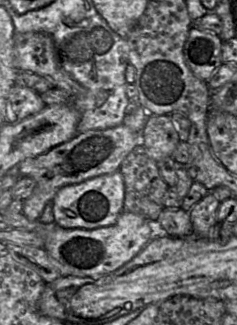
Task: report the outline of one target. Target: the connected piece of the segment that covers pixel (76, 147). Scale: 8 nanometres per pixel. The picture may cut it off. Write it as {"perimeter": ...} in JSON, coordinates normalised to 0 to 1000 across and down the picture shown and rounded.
{"perimeter":[[[519,382],[460,397],[380,400],[329,409],[300,431],[224,452],[186,474],[93,495],[76,508],[84,538],[152,560],[135,600],[101,618],[93,655],[118,677],[152,680],[177,662],[194,628],[219,622],[257,578],[506,523],[540,474],[595,446],[595,415]]]}

